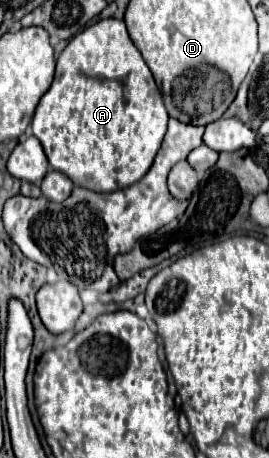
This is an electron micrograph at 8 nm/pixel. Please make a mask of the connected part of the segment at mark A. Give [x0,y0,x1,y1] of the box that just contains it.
[32,19,168,191]

